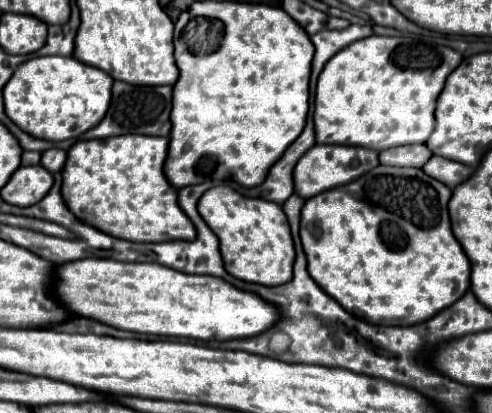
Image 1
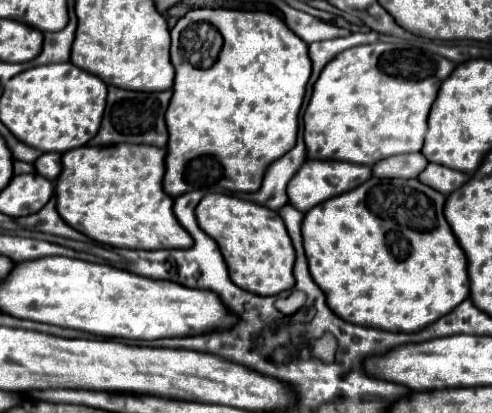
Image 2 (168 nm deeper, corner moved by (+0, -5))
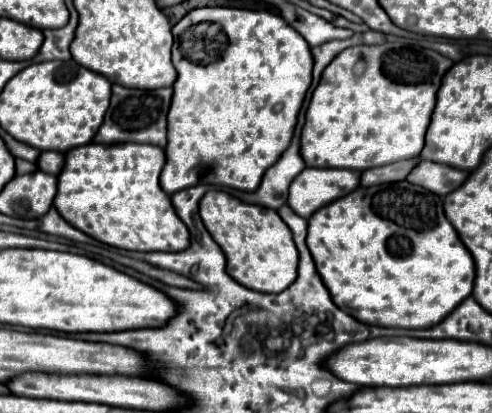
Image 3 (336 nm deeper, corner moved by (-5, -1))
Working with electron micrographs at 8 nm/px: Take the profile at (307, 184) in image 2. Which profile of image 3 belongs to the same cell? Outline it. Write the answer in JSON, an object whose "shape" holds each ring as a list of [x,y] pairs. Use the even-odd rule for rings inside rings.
{"shape":[[[304,169],[290,185],[288,205],[296,215],[308,219],[318,207],[348,195],[358,187],[360,173],[348,169]]]}

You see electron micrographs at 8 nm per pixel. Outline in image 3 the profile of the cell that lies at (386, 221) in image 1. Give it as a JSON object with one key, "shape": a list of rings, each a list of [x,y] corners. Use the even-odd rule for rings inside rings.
{"shape":[[[408,181],[358,187],[350,195],[318,209],[308,219],[306,245],[316,269],[338,307],[354,309],[354,319],[398,329],[430,329],[472,293],[474,261],[442,211],[442,199]]]}

